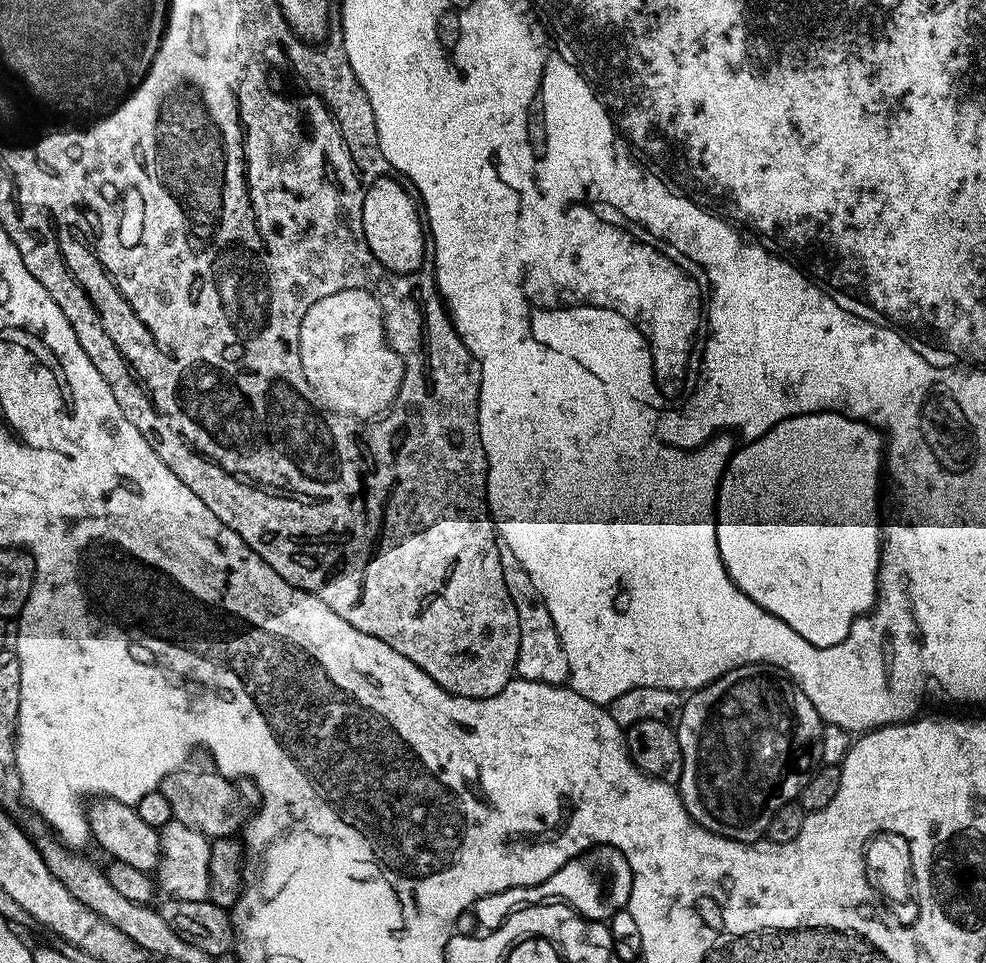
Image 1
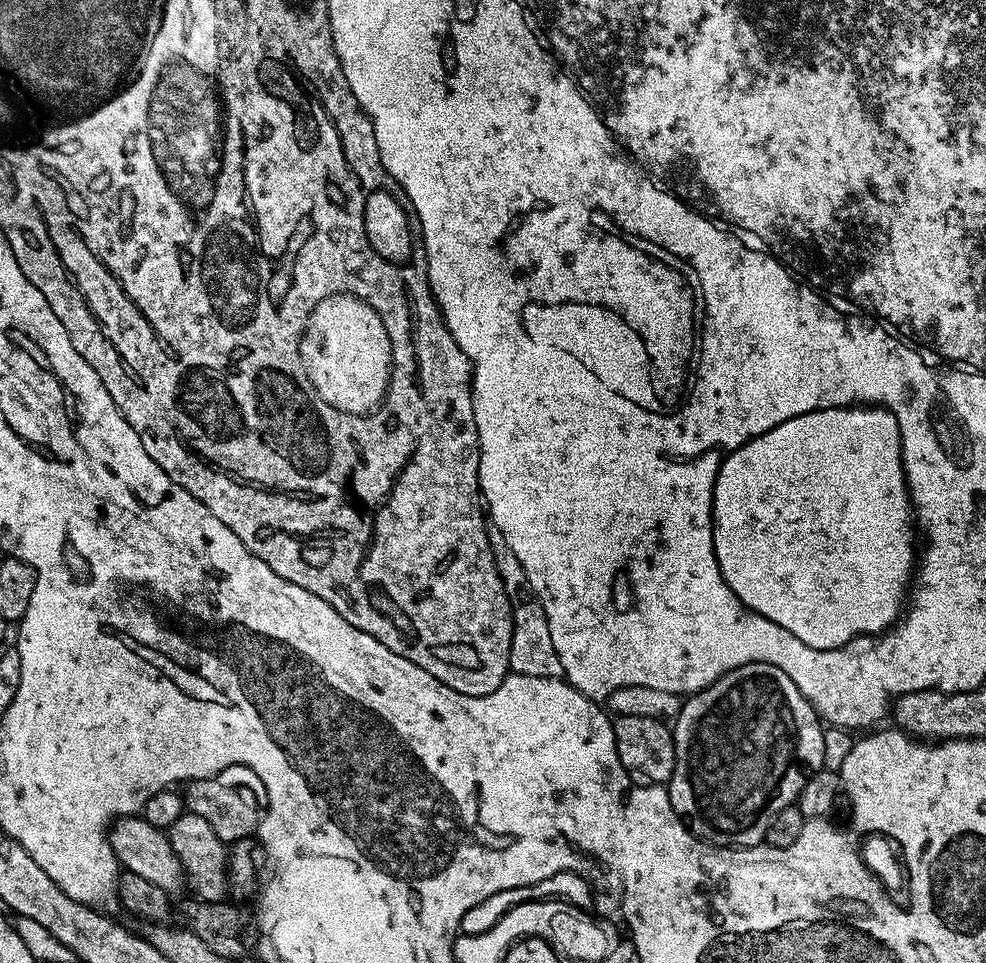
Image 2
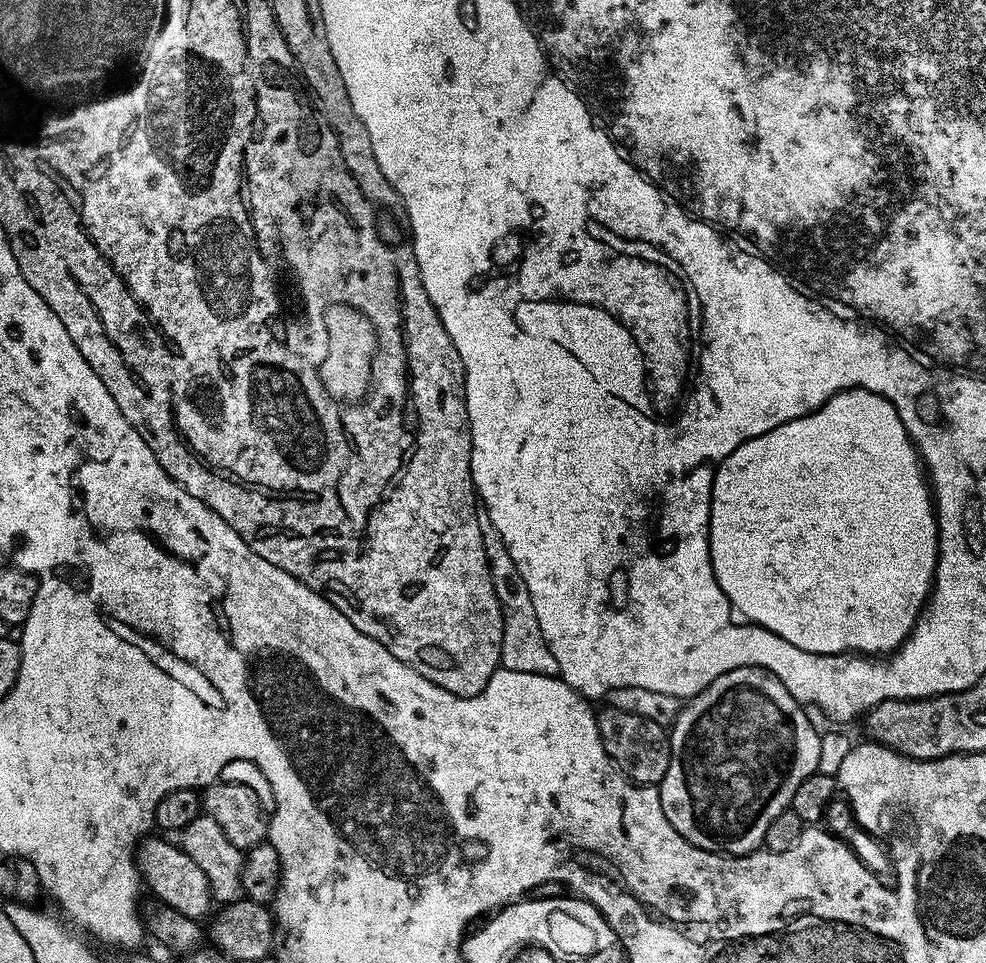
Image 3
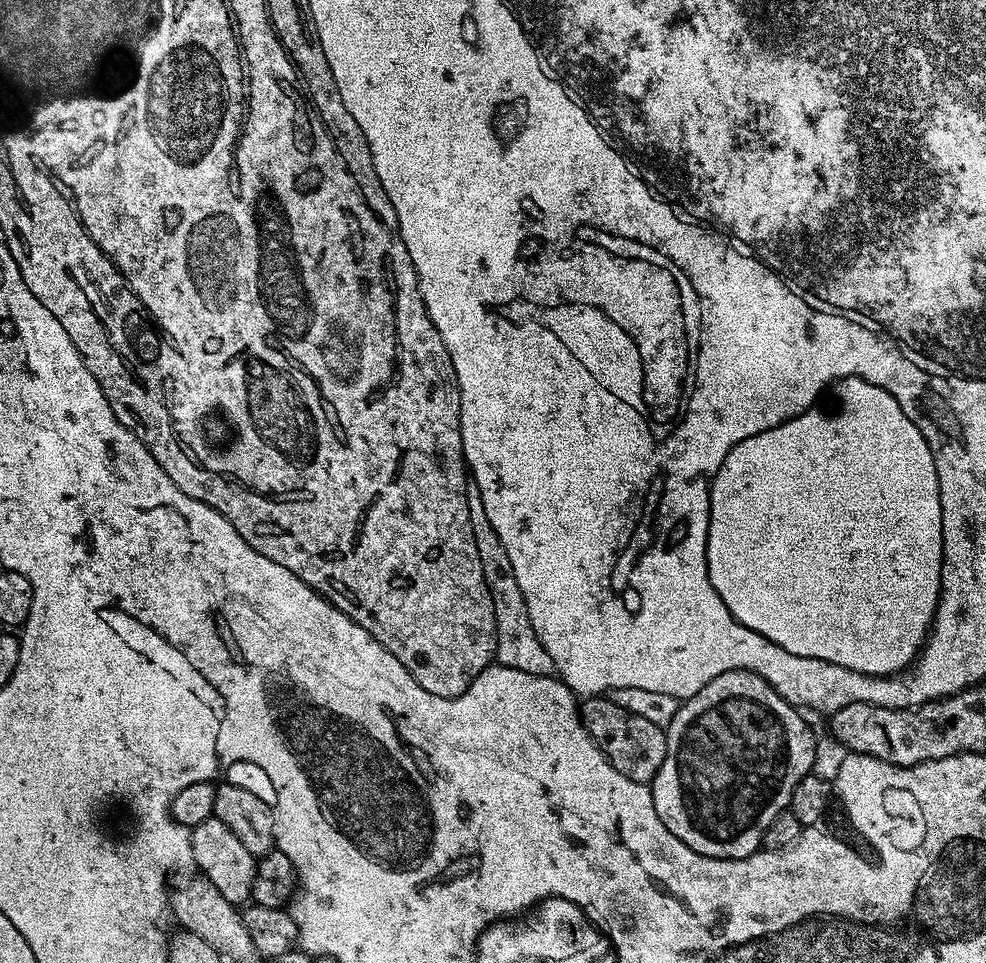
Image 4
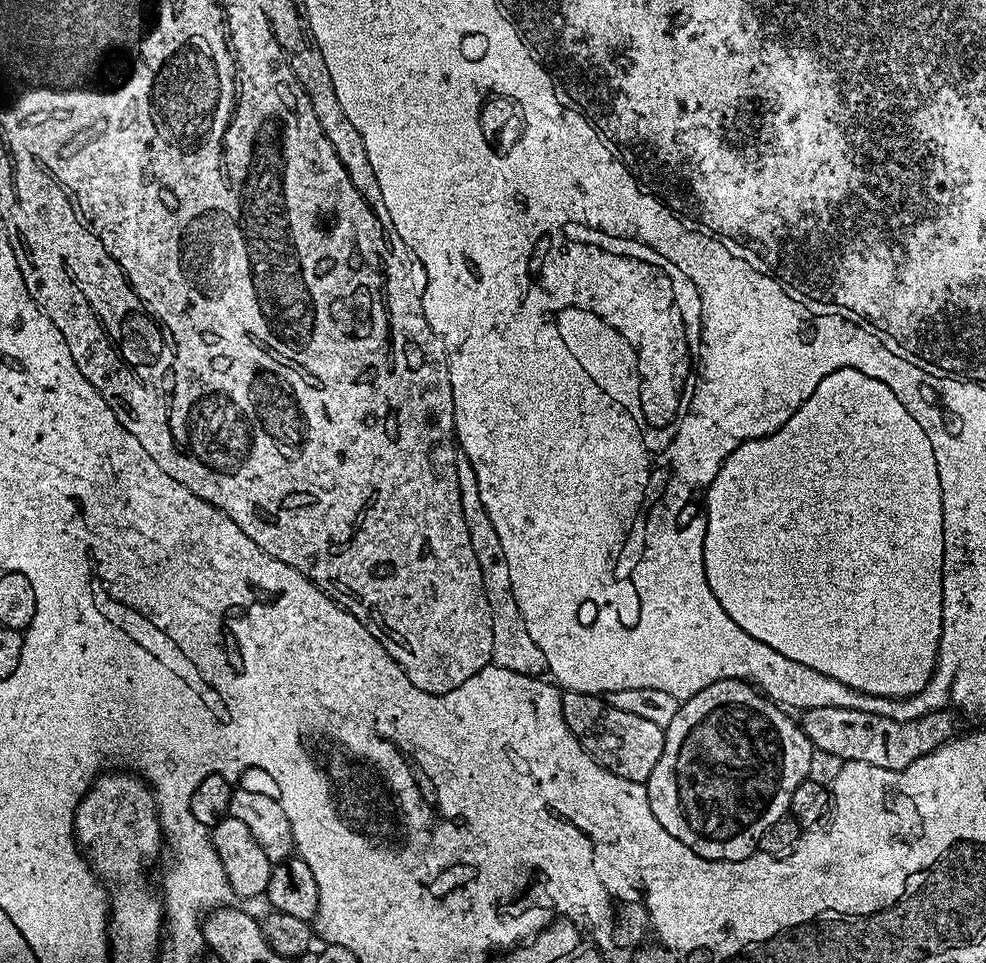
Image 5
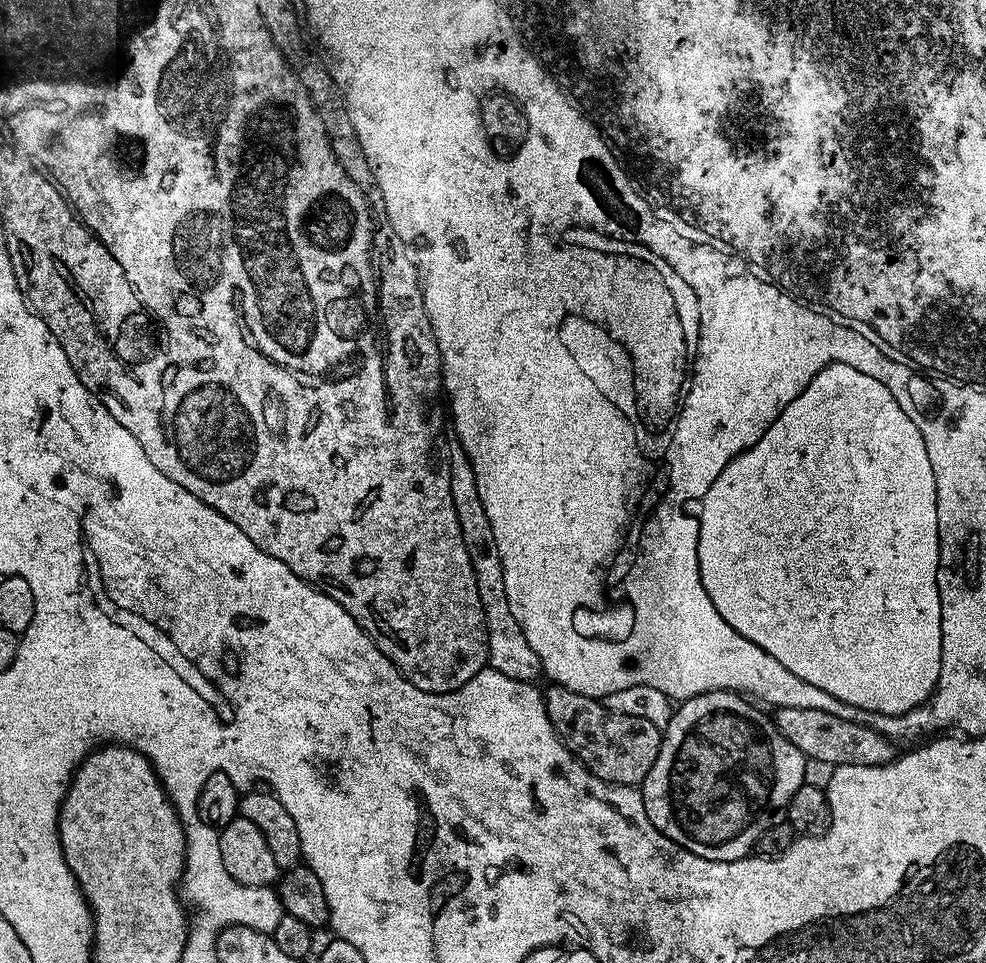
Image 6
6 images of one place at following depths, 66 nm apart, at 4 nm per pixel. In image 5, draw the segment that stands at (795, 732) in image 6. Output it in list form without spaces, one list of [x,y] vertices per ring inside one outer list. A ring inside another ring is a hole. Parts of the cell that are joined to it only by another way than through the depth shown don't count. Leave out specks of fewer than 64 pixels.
[[[830,706],[809,708],[798,723],[817,752],[834,754],[841,762],[870,762],[882,770],[902,770],[957,735],[956,720],[948,710],[931,712],[916,720],[876,720],[864,712],[832,712]]]

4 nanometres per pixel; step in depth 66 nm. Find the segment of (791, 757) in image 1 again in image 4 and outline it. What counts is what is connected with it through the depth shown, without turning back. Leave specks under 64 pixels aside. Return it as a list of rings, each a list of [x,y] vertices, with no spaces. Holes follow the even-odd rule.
[[[743,670],[718,674],[718,678],[714,678],[705,688],[698,690],[698,694],[683,701],[676,716],[666,729],[668,733],[666,758],[662,762],[658,774],[650,781],[654,810],[660,821],[666,826],[666,830],[670,830],[670,834],[674,834],[690,850],[694,850],[700,856],[709,856],[712,860],[745,860],[747,856],[753,856],[755,852],[761,851],[770,822],[774,822],[774,818],[778,818],[781,812],[791,805],[794,786],[798,786],[798,782],[803,776],[807,776],[813,771],[816,762],[817,737],[812,737],[807,722],[800,716],[803,716],[801,709],[797,708],[795,704],[786,703],[761,676]]]

